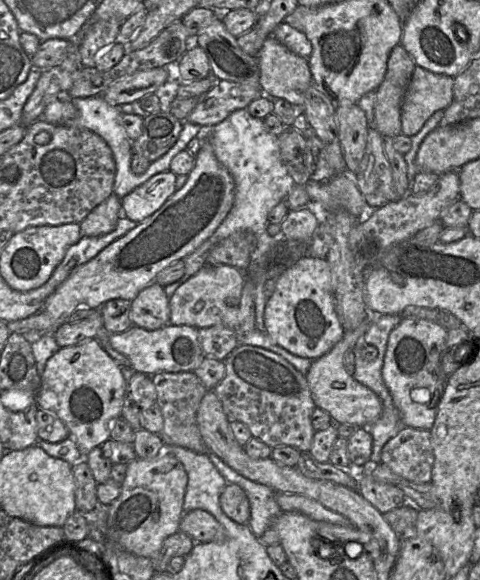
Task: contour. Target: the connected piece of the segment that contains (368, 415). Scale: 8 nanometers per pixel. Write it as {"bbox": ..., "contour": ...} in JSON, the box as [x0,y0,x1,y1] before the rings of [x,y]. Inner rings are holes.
{"bbox":[305,314,382,427],"contour":[[[372,314],[363,323],[361,323],[357,328],[349,331],[345,331],[342,339],[337,342],[331,350],[318,359],[313,360],[310,369],[306,373],[305,377],[309,385],[309,389],[316,407],[319,407],[326,411],[332,418],[335,424],[352,424],[359,427],[368,427],[374,421],[376,421],[382,412],[382,403],[380,398],[375,392],[373,392],[368,387],[357,382],[352,375],[350,375],[344,367],[344,354],[351,350],[354,345],[360,341],[363,341],[363,336],[367,332],[372,319],[377,315],[382,314]]]}

